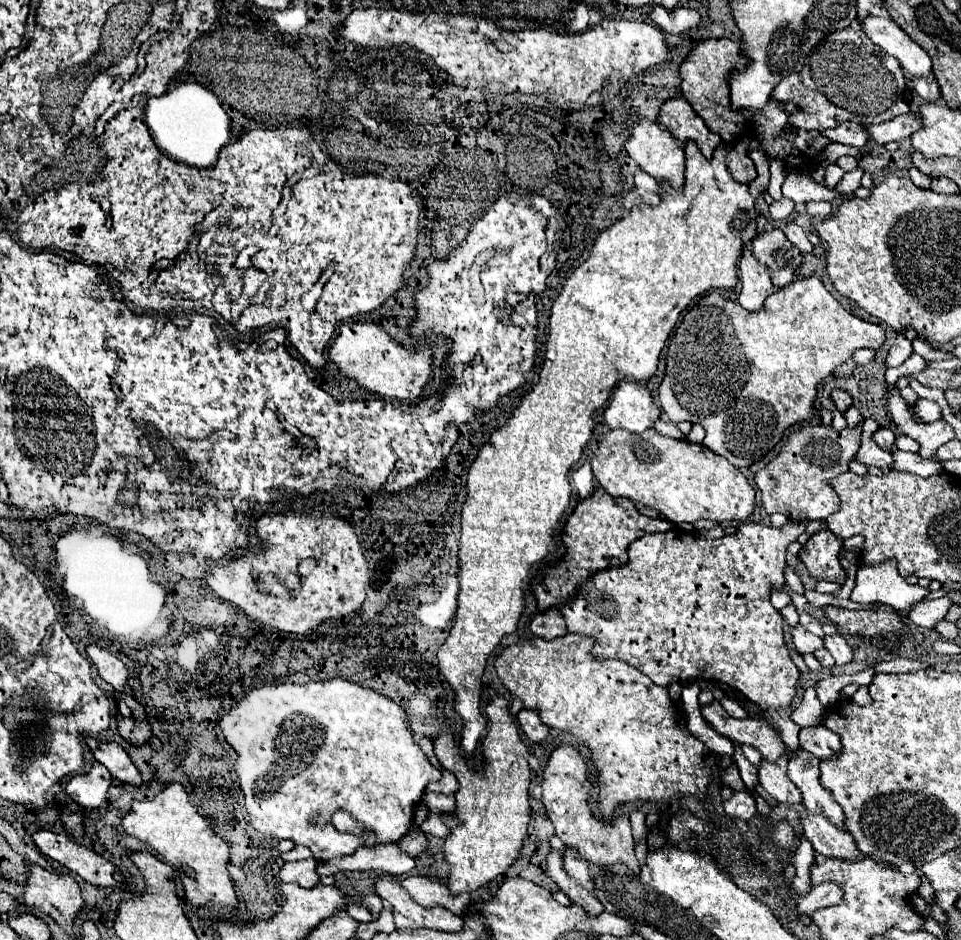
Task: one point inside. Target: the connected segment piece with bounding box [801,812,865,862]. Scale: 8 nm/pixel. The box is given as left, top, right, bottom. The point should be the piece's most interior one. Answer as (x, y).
(826, 839)

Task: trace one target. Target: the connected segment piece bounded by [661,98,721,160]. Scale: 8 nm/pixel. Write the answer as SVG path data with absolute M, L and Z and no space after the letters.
M673 98L663 104L661 124L683 144L693 140L707 160L711 160L713 150L717 150L721 144L721 138L705 126L705 122L695 114L685 98Z

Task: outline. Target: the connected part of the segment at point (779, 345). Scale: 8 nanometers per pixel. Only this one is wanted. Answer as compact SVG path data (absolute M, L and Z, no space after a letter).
M803 278L803 280L793 282L791 286L785 286L785 288L777 290L775 294L771 294L767 298L763 310L759 310L759 312L747 312L737 302L723 298L719 292L709 292L707 296L699 298L695 302L695 306L685 314L681 326L675 332L675 338L669 344L669 350L667 350L667 374L665 374L665 378L663 378L661 386L659 386L659 402L661 402L663 412L671 418L671 422L679 424L679 422L687 420L687 422L693 422L693 424L701 424L705 428L705 432L707 432L707 436L705 436L705 446L707 448L711 448L715 454L725 456L735 468L749 468L751 464L755 464L755 460L763 458L767 452L771 452L781 442L783 432L789 426L813 418L813 412L815 412L813 402L817 398L817 386L819 386L821 380L825 380L835 370L837 364L843 364L845 360L849 360L857 348L873 348L873 350L877 350L883 344L885 344L885 328L879 326L879 324L861 320L861 318L853 316L851 312L847 312L835 300L835 296L825 288L825 284L819 278Z

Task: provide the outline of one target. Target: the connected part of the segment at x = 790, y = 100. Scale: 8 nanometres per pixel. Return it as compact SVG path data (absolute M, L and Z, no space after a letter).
M803 64L801 72L785 76L771 96L789 106L791 126L805 130L827 130L839 126L847 120L847 114L843 114L839 106L831 106L831 102L815 90L815 82L807 70L811 70L811 66Z

